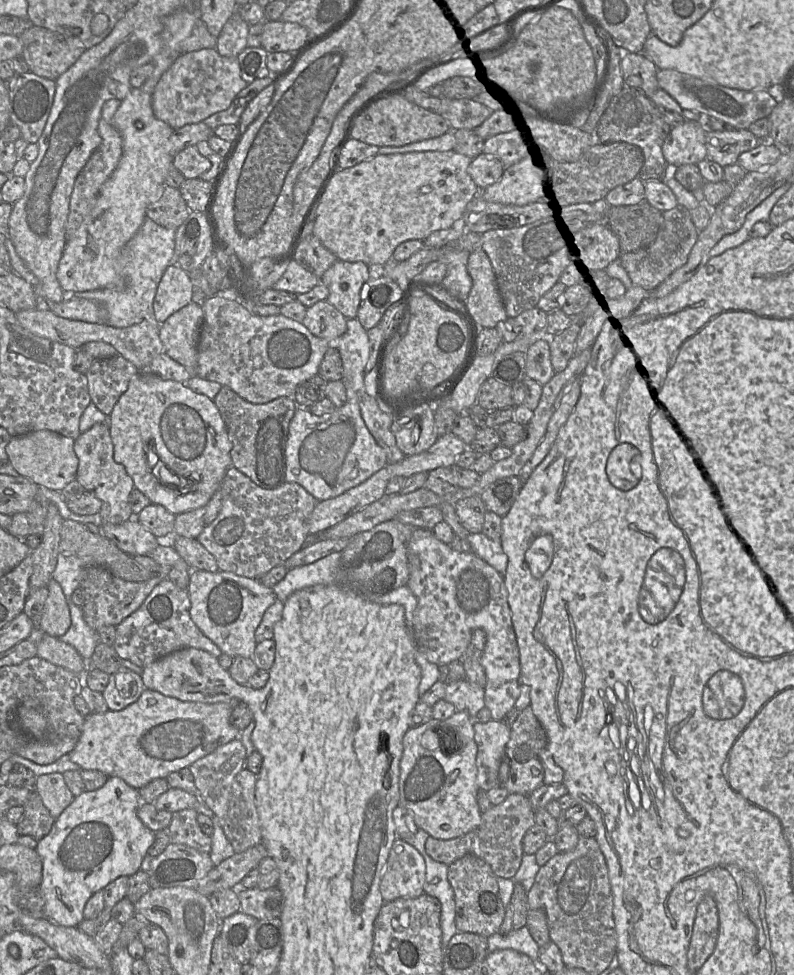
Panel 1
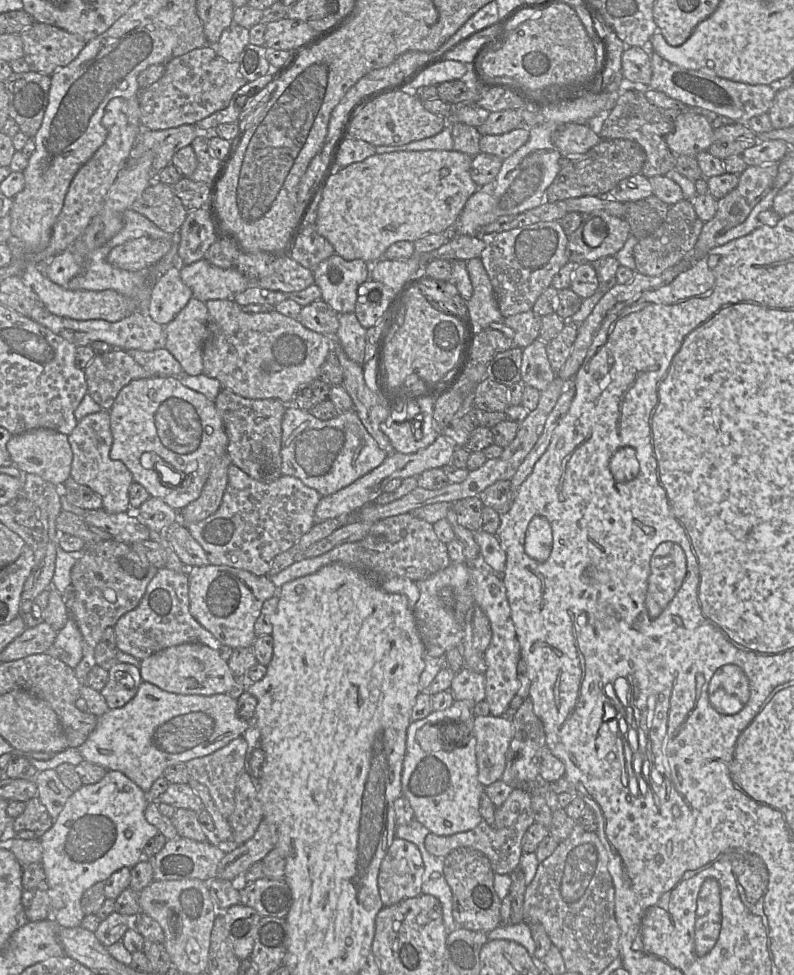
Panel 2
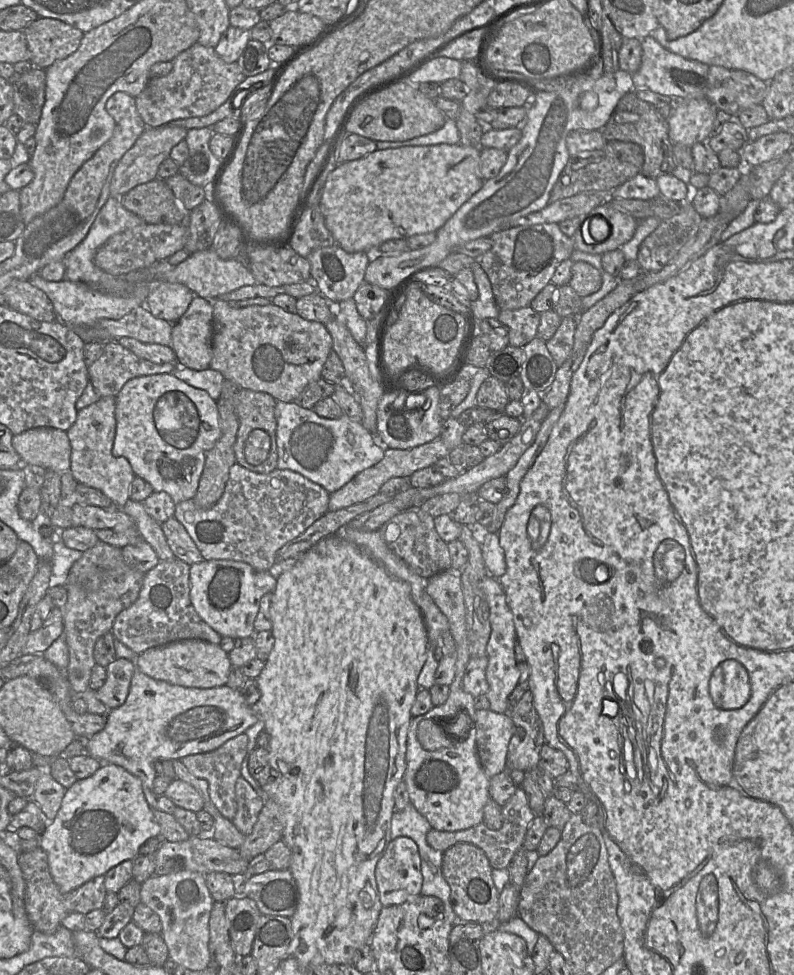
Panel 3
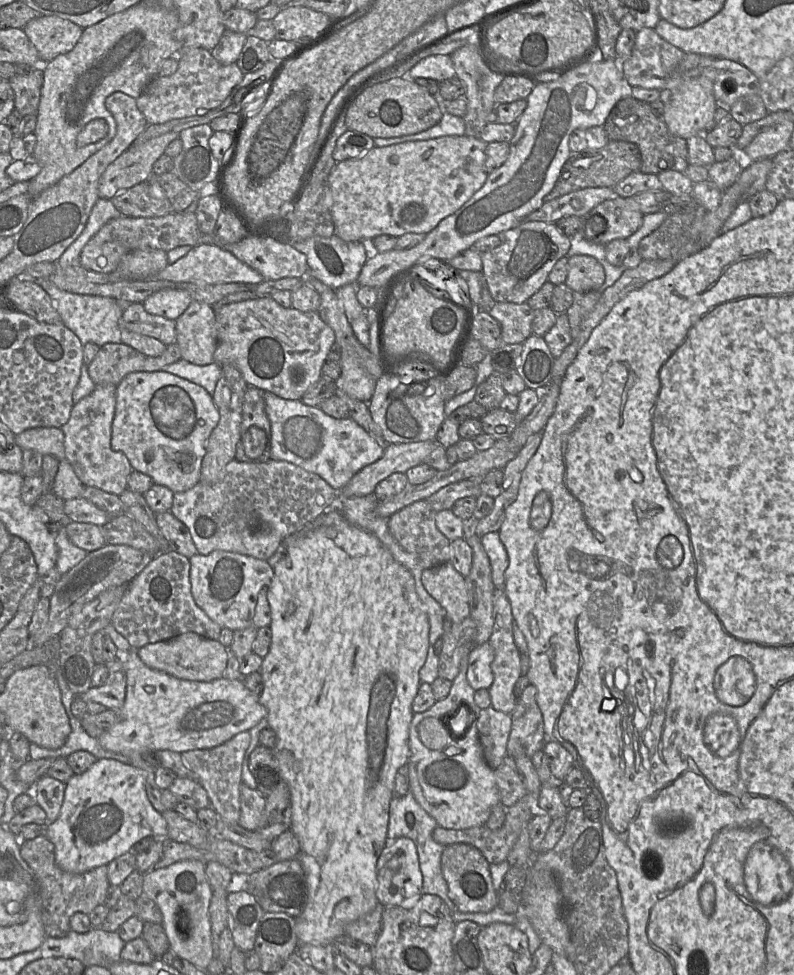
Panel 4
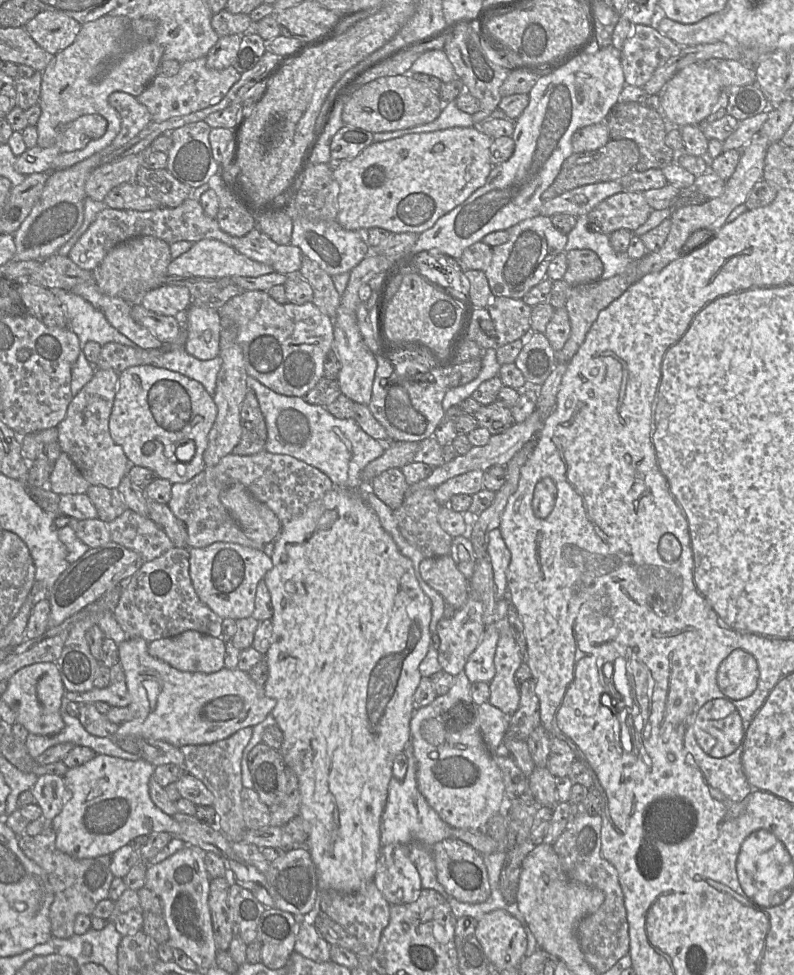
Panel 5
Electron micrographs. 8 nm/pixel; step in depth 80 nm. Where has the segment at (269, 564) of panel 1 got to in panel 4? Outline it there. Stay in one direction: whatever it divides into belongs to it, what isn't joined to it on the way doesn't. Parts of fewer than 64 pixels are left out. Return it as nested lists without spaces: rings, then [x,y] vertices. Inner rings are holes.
[[[282,460],[266,462],[230,461],[224,477],[213,485],[198,482],[191,489],[174,493],[170,512],[189,529],[192,540],[201,555],[215,550],[239,553],[268,560],[283,540],[306,529],[313,520],[334,507],[337,501],[334,490],[319,475]],[[235,502],[248,502],[262,522],[260,530],[253,531],[235,510]]]

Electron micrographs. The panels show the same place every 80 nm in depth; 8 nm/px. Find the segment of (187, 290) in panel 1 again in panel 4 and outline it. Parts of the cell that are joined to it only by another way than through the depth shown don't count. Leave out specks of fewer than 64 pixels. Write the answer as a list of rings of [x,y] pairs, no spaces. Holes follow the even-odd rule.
[[[166,288],[150,295],[143,302],[145,310],[176,321],[192,302],[189,292],[181,288]]]

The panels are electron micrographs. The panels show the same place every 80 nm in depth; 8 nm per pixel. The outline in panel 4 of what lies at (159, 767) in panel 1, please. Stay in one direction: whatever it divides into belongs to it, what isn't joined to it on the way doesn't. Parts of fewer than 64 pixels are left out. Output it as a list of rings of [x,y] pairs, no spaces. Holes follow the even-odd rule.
[[[130,648],[120,654],[126,670],[126,698],[119,710],[118,721],[99,737],[100,745],[108,750],[126,756],[129,764],[146,772],[146,792],[149,801],[156,811],[163,813],[167,808],[161,801],[162,790],[155,783],[155,769],[143,759],[144,752],[171,750],[183,753],[190,750],[210,749],[230,740],[236,734],[249,731],[263,718],[267,717],[267,709],[259,702],[259,696],[253,694],[244,684],[244,679],[229,680],[225,677],[210,682],[183,680],[165,672],[154,670],[146,666],[138,655],[138,650]]]

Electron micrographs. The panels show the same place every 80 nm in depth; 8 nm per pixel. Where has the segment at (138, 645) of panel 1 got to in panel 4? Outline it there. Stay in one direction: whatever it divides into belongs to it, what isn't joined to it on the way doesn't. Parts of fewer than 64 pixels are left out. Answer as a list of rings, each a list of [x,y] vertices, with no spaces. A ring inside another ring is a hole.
[[[172,550],[161,551],[154,556],[127,584],[111,624],[137,650],[147,644],[169,640],[187,632],[219,640],[222,629],[194,601],[190,584],[190,560]]]

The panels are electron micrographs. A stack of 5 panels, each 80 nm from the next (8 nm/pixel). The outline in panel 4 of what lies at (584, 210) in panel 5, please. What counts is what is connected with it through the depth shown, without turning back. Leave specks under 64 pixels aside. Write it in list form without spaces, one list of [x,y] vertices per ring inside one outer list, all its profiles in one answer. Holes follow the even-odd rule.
[[[592,187],[580,189],[553,200],[530,213],[525,221],[544,221],[556,223],[567,216],[584,216],[598,204],[614,196],[613,188]]]

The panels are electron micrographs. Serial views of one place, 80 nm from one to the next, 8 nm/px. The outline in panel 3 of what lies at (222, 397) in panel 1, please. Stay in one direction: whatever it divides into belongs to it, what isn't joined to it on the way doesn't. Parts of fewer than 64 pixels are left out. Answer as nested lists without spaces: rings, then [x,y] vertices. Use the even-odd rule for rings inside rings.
[[[240,388],[234,395],[233,406],[239,421],[234,443],[235,460],[237,464],[252,472],[268,474],[277,469],[277,421],[274,413],[276,402],[277,400],[267,393],[244,388]],[[254,429],[267,432],[271,441],[267,459],[258,465],[248,463],[244,454],[245,441]]]

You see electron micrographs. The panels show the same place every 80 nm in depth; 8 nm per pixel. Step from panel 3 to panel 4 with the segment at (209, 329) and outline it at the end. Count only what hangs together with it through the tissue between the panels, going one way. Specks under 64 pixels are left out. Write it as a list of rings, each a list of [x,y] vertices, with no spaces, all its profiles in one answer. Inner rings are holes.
[[[192,300],[176,319],[176,343],[181,358],[199,366],[214,362],[217,348],[216,312],[212,305]]]

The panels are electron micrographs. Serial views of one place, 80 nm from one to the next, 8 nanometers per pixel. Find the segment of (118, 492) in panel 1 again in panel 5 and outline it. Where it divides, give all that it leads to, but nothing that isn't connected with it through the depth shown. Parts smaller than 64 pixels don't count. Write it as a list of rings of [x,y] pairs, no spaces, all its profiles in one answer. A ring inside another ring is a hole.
[[[95,369],[91,380],[73,396],[65,418],[58,424],[58,443],[91,486],[118,488],[130,463],[121,446],[110,435],[112,412],[119,374],[111,369]]]

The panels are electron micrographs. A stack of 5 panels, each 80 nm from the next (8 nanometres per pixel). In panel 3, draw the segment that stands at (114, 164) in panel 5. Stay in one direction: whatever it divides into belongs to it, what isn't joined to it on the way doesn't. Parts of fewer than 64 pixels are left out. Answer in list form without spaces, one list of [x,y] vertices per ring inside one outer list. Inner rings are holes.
[[[174,125],[147,128],[116,166],[111,180],[110,196],[121,197],[137,185],[158,178],[160,164],[170,157],[171,150],[175,145],[185,140],[187,131],[183,127]]]

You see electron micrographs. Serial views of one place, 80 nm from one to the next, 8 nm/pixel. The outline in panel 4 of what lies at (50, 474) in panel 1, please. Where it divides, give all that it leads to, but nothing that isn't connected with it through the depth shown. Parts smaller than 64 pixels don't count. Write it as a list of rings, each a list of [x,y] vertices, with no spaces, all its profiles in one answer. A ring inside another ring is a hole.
[[[37,427],[28,429],[15,436],[22,449],[31,449],[44,455],[53,455],[59,461],[66,459],[64,433],[61,428]]]

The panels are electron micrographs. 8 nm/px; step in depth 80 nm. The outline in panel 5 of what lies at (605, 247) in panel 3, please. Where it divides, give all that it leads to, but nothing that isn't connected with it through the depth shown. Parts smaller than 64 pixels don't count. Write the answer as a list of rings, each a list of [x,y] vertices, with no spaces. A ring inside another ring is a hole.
[[[620,192],[587,214],[589,229],[609,236],[618,229],[633,232],[646,222],[652,211],[643,192]]]

